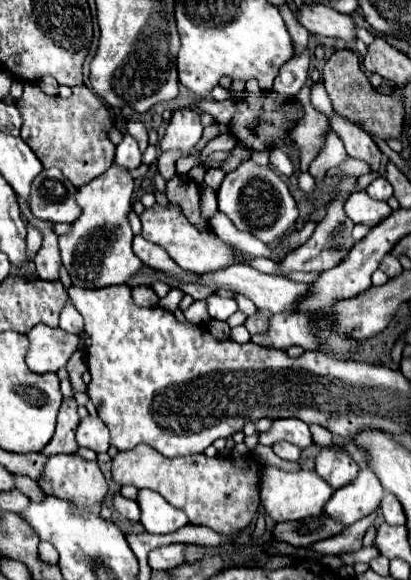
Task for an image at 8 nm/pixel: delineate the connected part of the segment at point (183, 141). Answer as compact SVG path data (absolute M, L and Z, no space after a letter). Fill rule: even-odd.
M181 109L173 113L159 147L161 151L181 151L183 157L187 157L187 153L199 143L201 135L203 125L199 121L199 113L193 109Z

